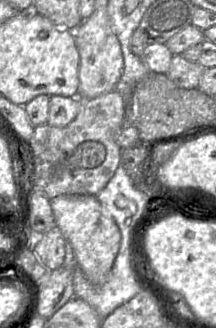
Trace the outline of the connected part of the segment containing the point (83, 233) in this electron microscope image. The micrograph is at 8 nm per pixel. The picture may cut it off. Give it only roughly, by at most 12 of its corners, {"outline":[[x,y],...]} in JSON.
{"outline":[[96,196],[51,199],[57,227],[92,284],[104,284],[121,231]]}

